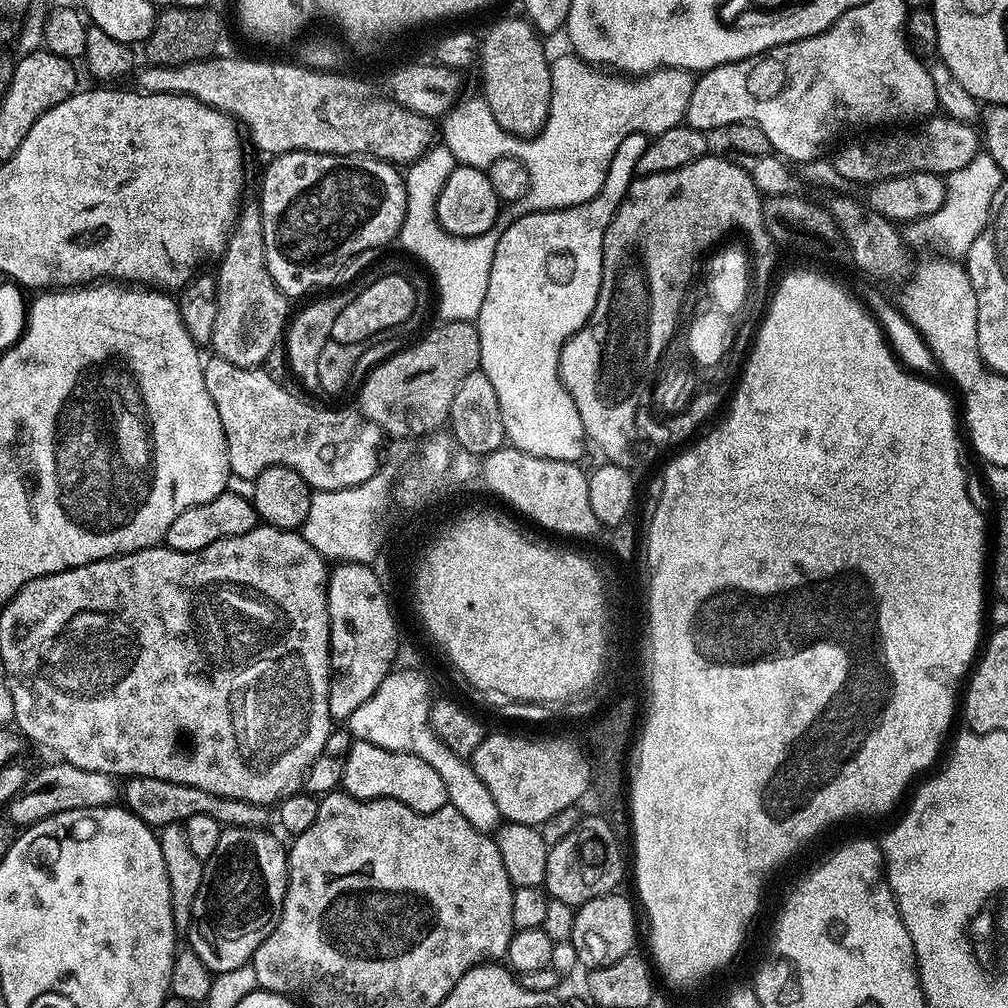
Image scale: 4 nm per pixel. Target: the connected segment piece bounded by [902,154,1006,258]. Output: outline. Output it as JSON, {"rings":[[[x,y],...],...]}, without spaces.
{"rings":[[[987,154],[976,156],[969,164],[962,166],[962,170],[947,173],[946,193],[942,206],[934,214],[923,216],[920,220],[911,221],[902,232],[905,241],[913,242],[912,240],[917,240],[920,244],[929,244],[934,251],[940,252],[936,254],[944,258],[967,257],[970,246],[974,246],[974,238],[978,238],[978,234],[982,234],[982,230],[988,225],[994,194],[998,194],[998,186],[1005,179],[1005,173],[1001,172],[998,162],[994,162]]]}

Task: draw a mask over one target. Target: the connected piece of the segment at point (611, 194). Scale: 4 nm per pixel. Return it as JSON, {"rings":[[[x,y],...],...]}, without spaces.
{"rings":[[[642,132],[626,134],[618,150],[614,150],[614,158],[610,158],[602,190],[598,190],[598,194],[585,204],[555,208],[549,212],[525,211],[525,216],[518,217],[508,229],[505,227],[498,238],[486,298],[482,298],[482,310],[474,321],[480,339],[479,371],[490,378],[490,386],[494,386],[494,394],[498,394],[507,443],[526,454],[551,460],[583,461],[586,445],[584,427],[578,406],[574,406],[574,398],[570,398],[560,380],[560,351],[564,349],[565,342],[587,322],[598,302],[604,235],[618,206],[628,197],[630,186],[637,177],[638,158],[642,158],[648,141],[649,137]]]}

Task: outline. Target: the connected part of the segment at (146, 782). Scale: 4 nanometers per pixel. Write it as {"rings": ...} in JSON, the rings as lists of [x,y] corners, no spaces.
{"rings":[[[130,776],[122,784],[122,804],[134,813],[143,824],[153,830],[165,828],[168,824],[183,825],[184,821],[194,818],[194,814],[210,814],[222,826],[229,828],[263,829],[268,820],[269,809],[263,804],[242,802],[238,798],[215,796],[206,790],[198,790],[194,786],[186,786],[178,782],[170,782],[162,778],[146,778]]]}

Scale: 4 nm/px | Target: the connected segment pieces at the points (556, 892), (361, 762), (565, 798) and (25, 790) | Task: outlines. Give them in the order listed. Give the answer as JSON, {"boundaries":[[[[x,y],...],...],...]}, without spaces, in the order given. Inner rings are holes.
{"boundaries":[[[[585,815],[562,842],[549,847],[543,887],[551,899],[579,906],[599,896],[615,893],[623,876],[624,852],[615,830],[602,817]]],[[[353,739],[350,754],[346,758],[343,791],[359,800],[397,800],[410,806],[415,812],[433,812],[448,804],[446,782],[420,756],[386,750],[370,742]]],[[[496,732],[493,734],[485,735],[484,740],[476,749],[474,754],[470,757],[472,769],[478,774],[478,778],[482,778],[482,782],[486,782],[486,786],[490,790],[490,794],[494,798],[494,802],[498,802],[498,810],[501,817],[505,821],[513,824],[530,824],[539,826],[546,822],[546,818],[554,818],[554,814],[558,814],[558,810],[566,810],[573,806],[579,805],[580,799],[584,796],[584,791],[589,791],[590,785],[594,779],[593,765],[590,763],[589,757],[579,752],[574,745],[568,740],[527,740],[524,736],[507,736],[504,732]]],[[[55,763],[41,772],[33,771],[22,786],[22,790],[8,803],[6,816],[13,825],[37,824],[66,810],[106,808],[117,803],[118,784],[113,777],[98,770],[82,770],[73,764]]]]}

